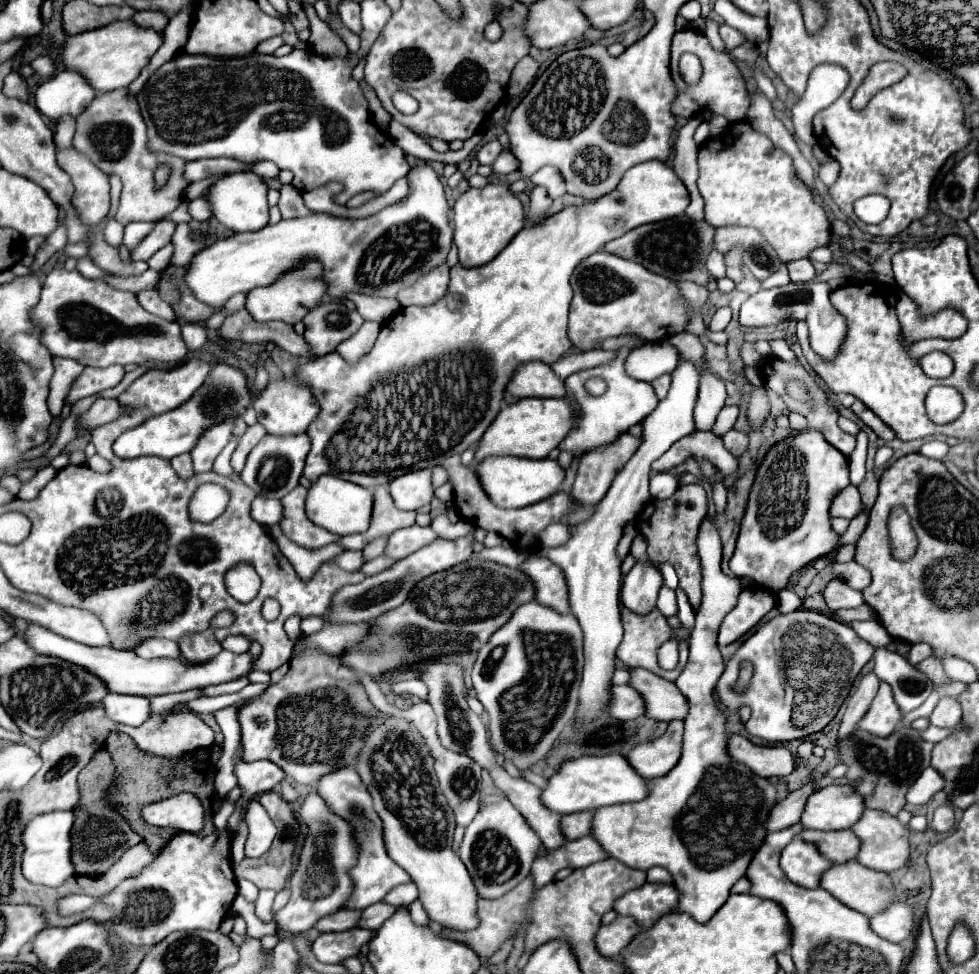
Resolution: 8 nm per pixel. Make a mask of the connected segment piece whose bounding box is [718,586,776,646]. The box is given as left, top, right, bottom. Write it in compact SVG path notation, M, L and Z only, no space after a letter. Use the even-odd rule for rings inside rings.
M760 586L742 590L738 604L734 606L732 612L728 612L728 616L724 618L724 622L720 626L718 644L726 646L726 644L738 640L740 636L744 636L752 626L758 624L758 620L762 616L766 616L774 608L774 604L776 604L774 594Z

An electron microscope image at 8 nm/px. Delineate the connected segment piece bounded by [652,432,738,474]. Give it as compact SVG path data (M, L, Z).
M694 432L692 436L684 436L684 440L672 444L670 450L666 450L658 460L654 460L652 470L664 472L696 456L712 462L722 474L734 474L738 468L736 458L724 448L722 438L714 436L712 432Z

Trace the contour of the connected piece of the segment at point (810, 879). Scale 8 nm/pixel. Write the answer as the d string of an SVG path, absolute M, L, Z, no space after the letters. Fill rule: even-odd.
M794 838L780 856L780 868L794 884L804 888L818 888L820 876L832 866L830 860L820 856L816 846Z

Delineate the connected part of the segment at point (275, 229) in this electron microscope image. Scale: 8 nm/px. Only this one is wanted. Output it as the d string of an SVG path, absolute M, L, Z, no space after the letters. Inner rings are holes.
M430 164L412 166L406 178L410 184L410 194L402 202L388 206L368 218L346 220L346 218L336 218L332 214L312 214L306 218L280 220L278 224L274 226L268 224L266 228L256 232L234 234L230 238L218 240L210 248L198 252L192 258L192 262L186 266L184 284L192 290L192 294L200 302L212 308L222 308L234 294L240 292L246 294L258 286L268 286L304 258L316 258L324 266L324 278L330 284L328 288L330 296L342 298L346 292L360 292L360 294L394 298L400 288L414 284L420 274L442 264L452 244L452 228L448 224L448 202L444 198L444 188L432 166ZM416 222L426 222L432 228L412 228L412 224Z

